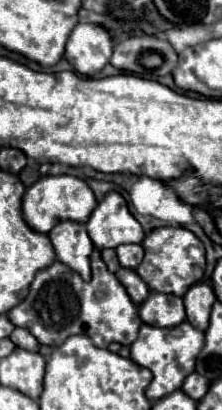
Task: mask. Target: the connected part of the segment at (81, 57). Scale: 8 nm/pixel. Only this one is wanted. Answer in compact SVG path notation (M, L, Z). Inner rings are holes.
M81 22L69 34L65 46L67 62L83 76L95 76L113 54L113 42L107 28L95 22Z

